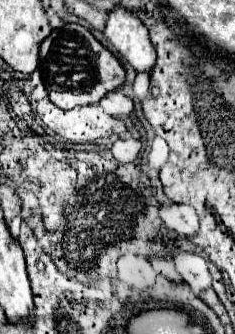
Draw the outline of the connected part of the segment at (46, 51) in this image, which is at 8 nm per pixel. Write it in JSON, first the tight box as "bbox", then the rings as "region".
{"bbox":[39,24,125,110],"region":[[[65,24],[41,42],[39,72],[49,92],[49,100],[53,100],[61,110],[71,110],[81,104],[95,104],[107,92],[119,88],[125,80],[125,70],[119,60],[81,24]]]}

